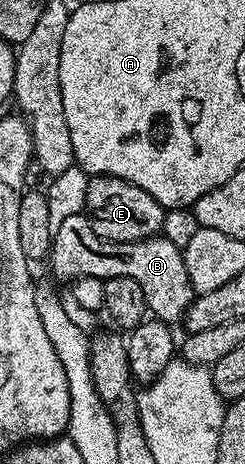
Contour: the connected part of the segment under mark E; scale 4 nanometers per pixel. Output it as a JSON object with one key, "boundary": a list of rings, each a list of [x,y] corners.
{"boundary":[[[94,175],[87,183],[85,212],[94,222],[96,235],[112,242],[136,242],[157,237],[166,225],[168,211],[148,191],[136,187],[119,177]]]}

